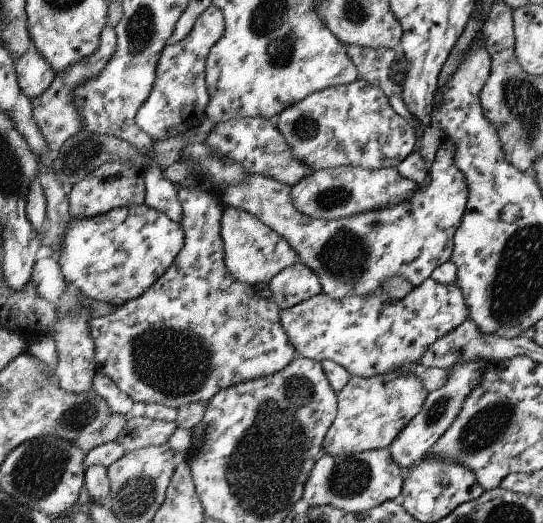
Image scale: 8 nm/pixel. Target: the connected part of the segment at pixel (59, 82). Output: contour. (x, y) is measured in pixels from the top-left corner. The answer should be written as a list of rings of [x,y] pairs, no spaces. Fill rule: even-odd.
[[[105,25],[101,30],[101,47],[97,46],[96,50],[75,63],[71,67],[66,67],[61,73],[55,75],[52,82],[48,85],[48,89],[43,94],[31,99],[32,119],[36,126],[40,128],[43,133],[44,142],[48,145],[48,151],[52,155],[57,153],[61,144],[69,137],[74,136],[82,129],[80,120],[76,115],[76,109],[72,106],[70,97],[72,96],[72,89],[80,84],[83,80],[97,75],[99,71],[104,68],[105,63],[108,62],[109,57],[113,55],[116,46],[116,31],[109,25]]]

